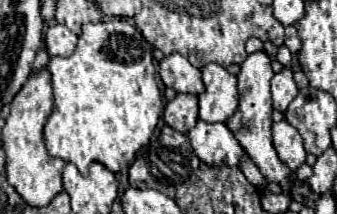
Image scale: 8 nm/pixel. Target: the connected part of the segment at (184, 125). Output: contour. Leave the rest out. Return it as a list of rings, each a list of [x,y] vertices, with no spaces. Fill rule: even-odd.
[[[177,94],[171,102],[167,102],[163,120],[171,128],[187,134],[197,124],[197,118],[199,118],[197,102],[199,100],[195,94]]]

